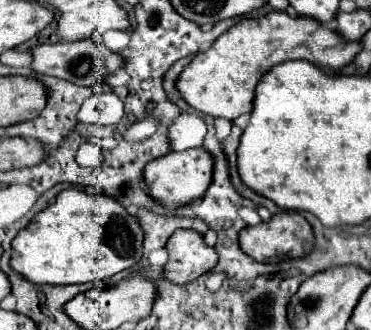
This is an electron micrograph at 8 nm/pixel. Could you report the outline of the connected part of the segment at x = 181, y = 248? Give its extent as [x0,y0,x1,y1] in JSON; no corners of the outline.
[163,230,219,284]

